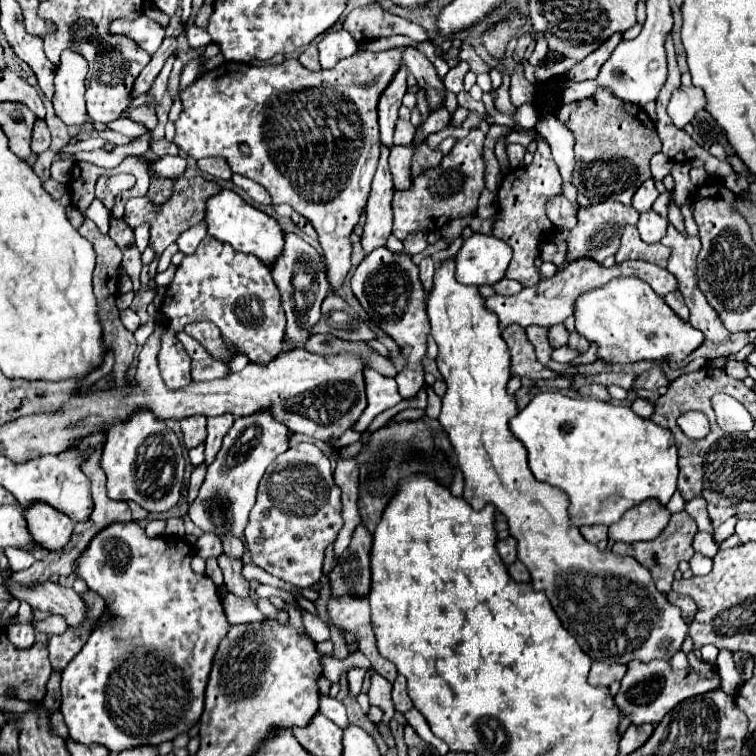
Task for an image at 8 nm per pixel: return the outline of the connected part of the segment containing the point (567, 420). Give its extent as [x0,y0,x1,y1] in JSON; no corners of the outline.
[509,391,679,527]

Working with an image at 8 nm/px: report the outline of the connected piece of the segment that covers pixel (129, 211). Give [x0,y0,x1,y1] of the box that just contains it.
[125,177,221,255]

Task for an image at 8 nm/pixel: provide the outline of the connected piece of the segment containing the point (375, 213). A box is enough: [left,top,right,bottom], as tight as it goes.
[361,145,393,255]

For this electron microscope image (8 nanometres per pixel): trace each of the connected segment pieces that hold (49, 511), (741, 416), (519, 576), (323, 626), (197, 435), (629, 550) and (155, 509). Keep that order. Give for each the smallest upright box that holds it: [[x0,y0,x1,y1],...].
[[25,503,75,551],[713,393,753,433],[507,561,531,583],[301,608,330,643],[181,415,207,449],[611,511,697,593],[101,411,185,513]]

